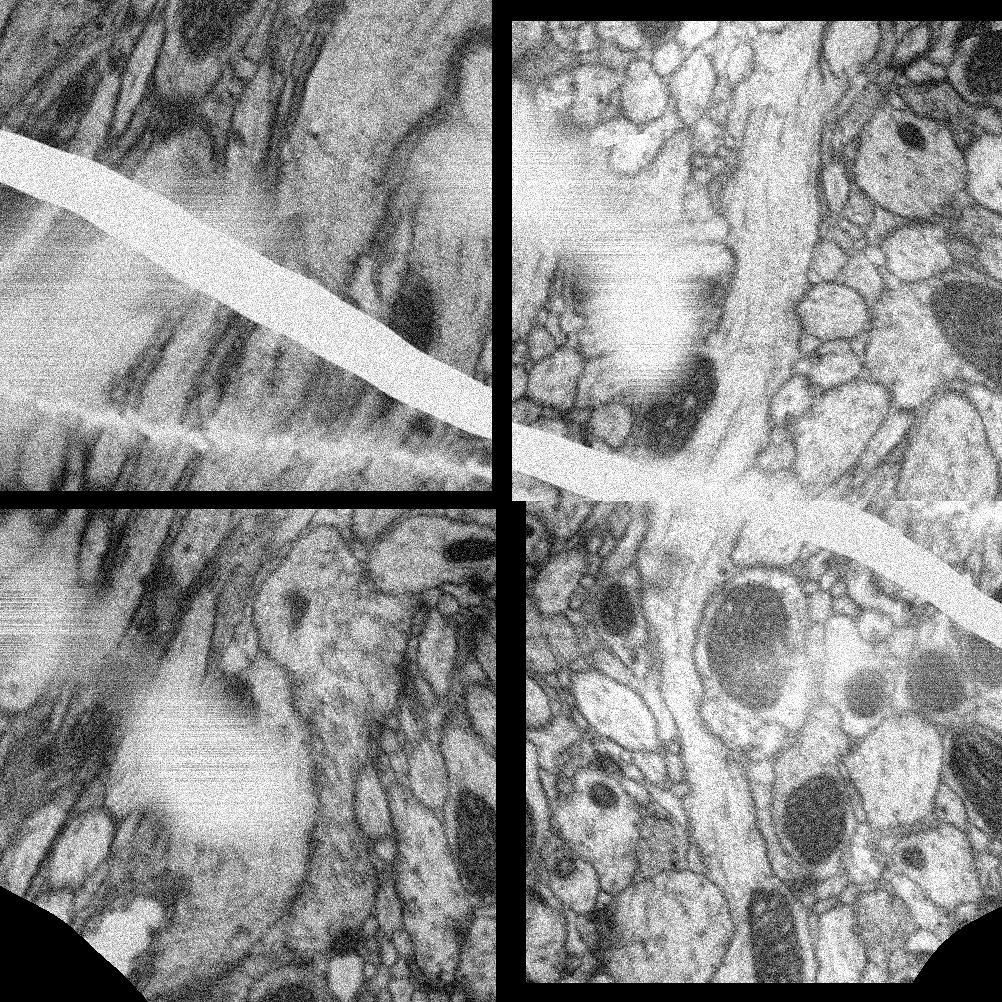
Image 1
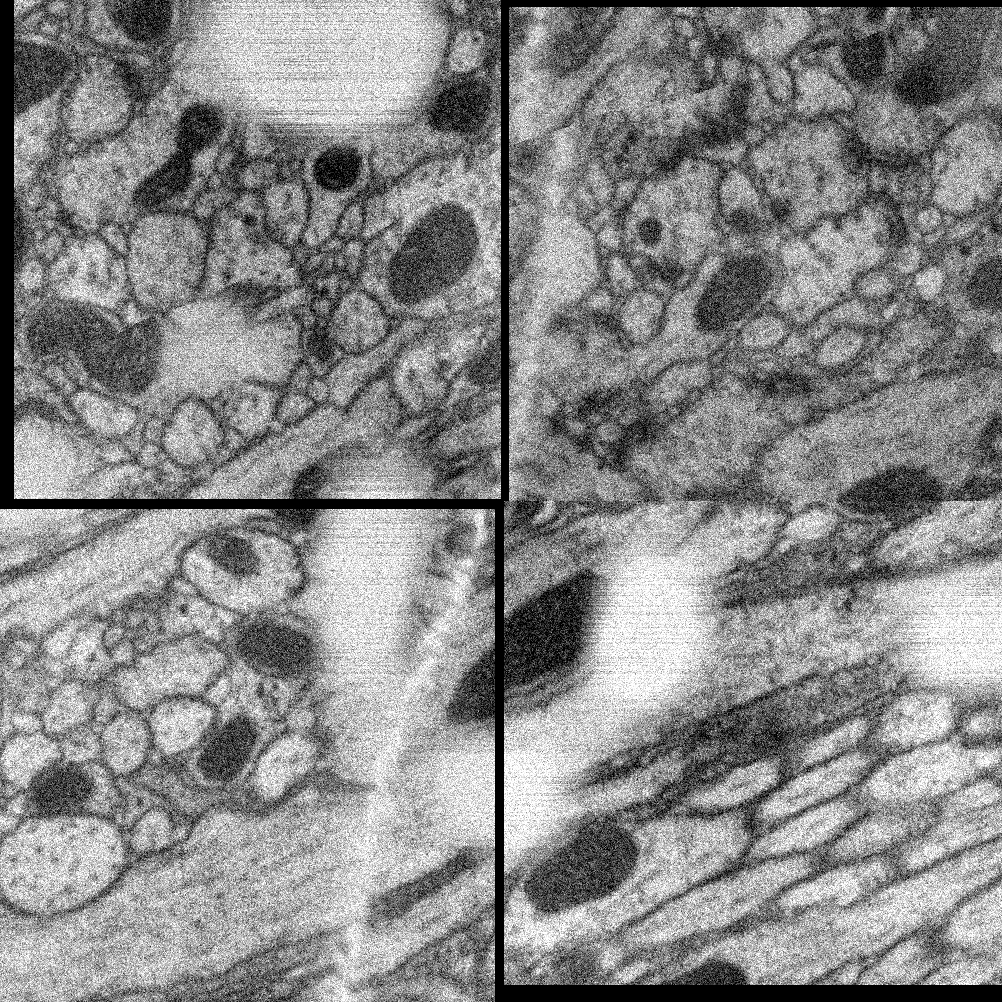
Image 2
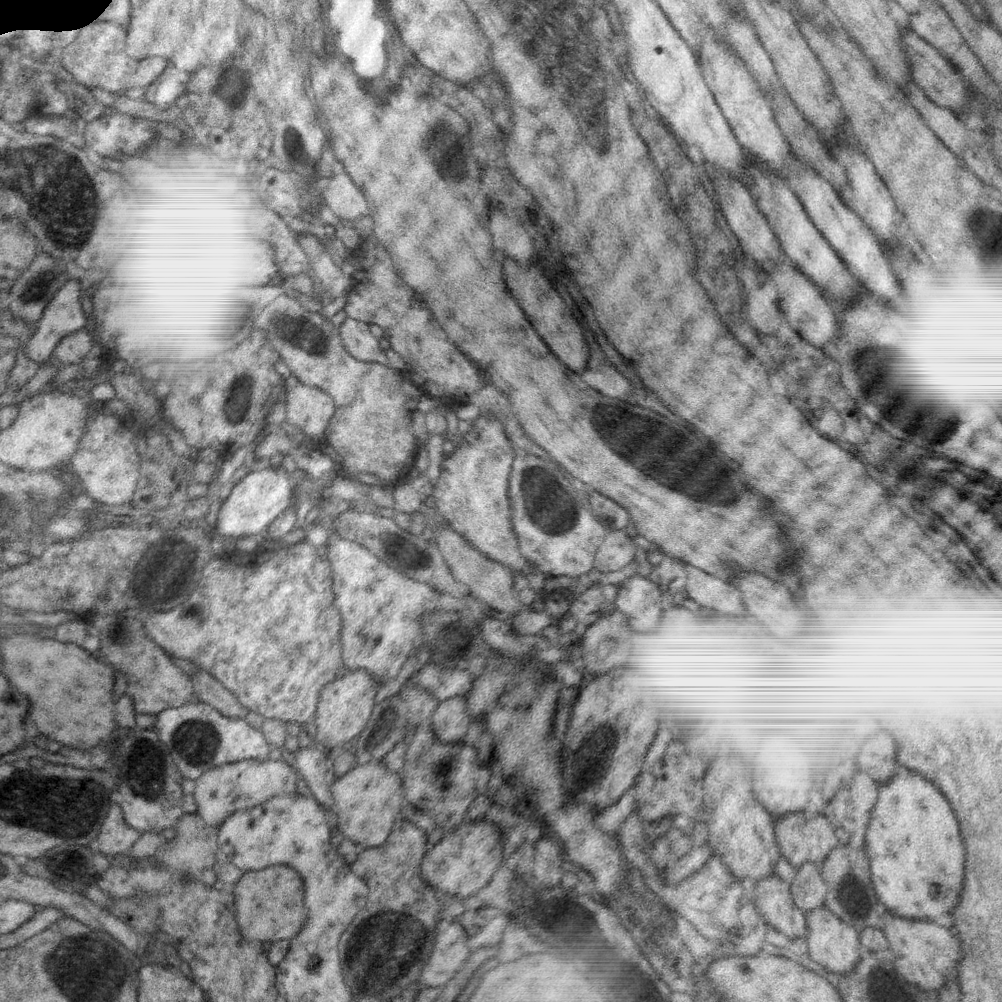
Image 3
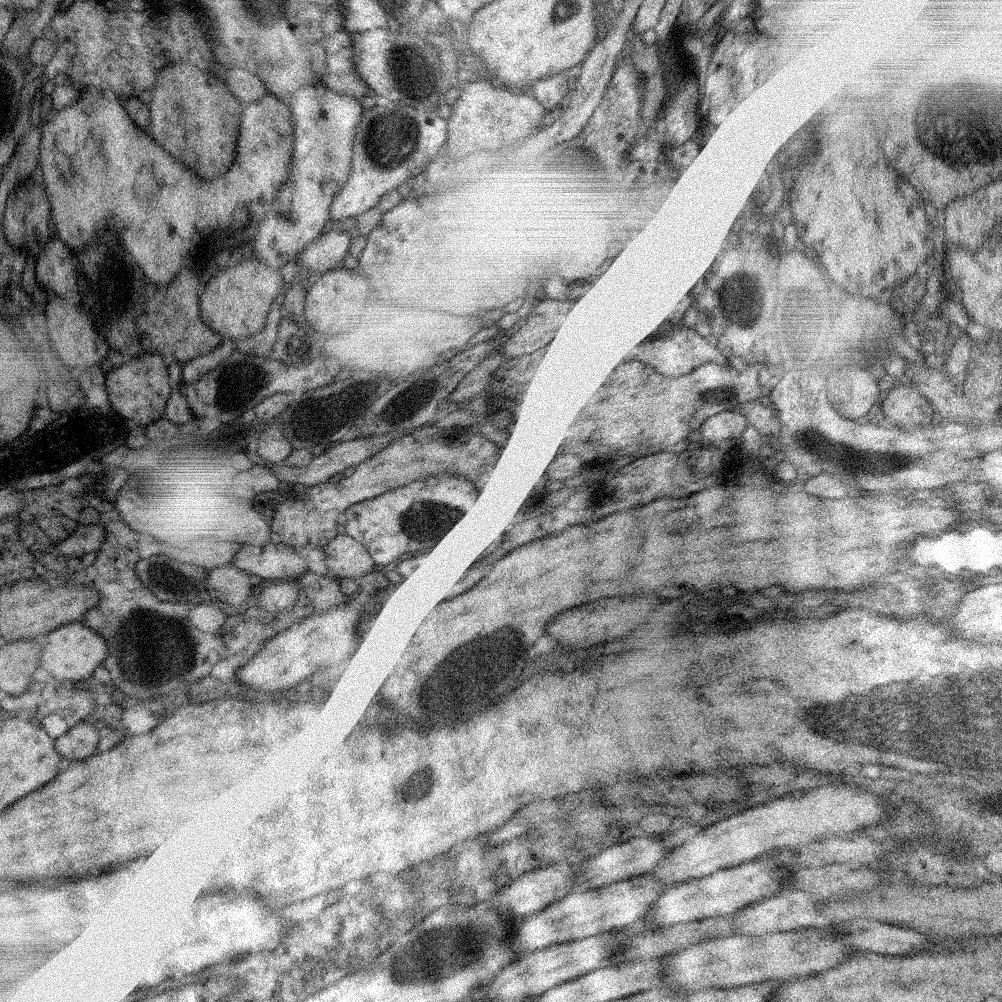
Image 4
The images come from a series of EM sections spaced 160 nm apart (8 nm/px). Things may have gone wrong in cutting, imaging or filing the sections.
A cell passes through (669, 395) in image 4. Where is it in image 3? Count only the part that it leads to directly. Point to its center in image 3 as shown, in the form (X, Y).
(371, 427)

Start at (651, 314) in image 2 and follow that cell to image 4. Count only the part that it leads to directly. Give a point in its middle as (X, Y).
(677, 354)

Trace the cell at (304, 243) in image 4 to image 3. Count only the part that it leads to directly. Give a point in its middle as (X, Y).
(218, 792)

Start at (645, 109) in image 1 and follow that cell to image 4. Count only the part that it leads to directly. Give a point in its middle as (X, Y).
(13, 666)

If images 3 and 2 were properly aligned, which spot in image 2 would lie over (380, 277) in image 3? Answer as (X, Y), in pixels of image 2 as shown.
(745, 414)

